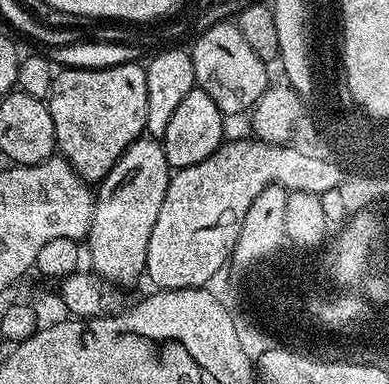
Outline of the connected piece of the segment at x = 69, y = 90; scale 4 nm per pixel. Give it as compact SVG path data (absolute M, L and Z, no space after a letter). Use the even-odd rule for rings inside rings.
M137 64L106 69L62 68L53 78L47 104L55 123L57 153L87 182L101 182L126 147L145 133L147 75L145 65Z

